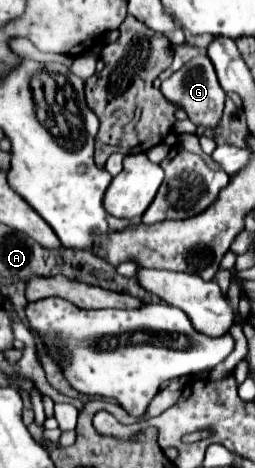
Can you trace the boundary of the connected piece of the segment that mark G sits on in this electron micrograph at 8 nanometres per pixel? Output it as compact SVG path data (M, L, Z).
M198 56L198 58L192 58L190 62L186 62L178 72L174 72L168 80L162 82L160 90L170 102L184 108L188 112L188 118L194 124L204 124L204 126L216 126L218 124L218 120L222 116L226 94L224 94L220 82L216 78L216 72L214 72L208 56Z

